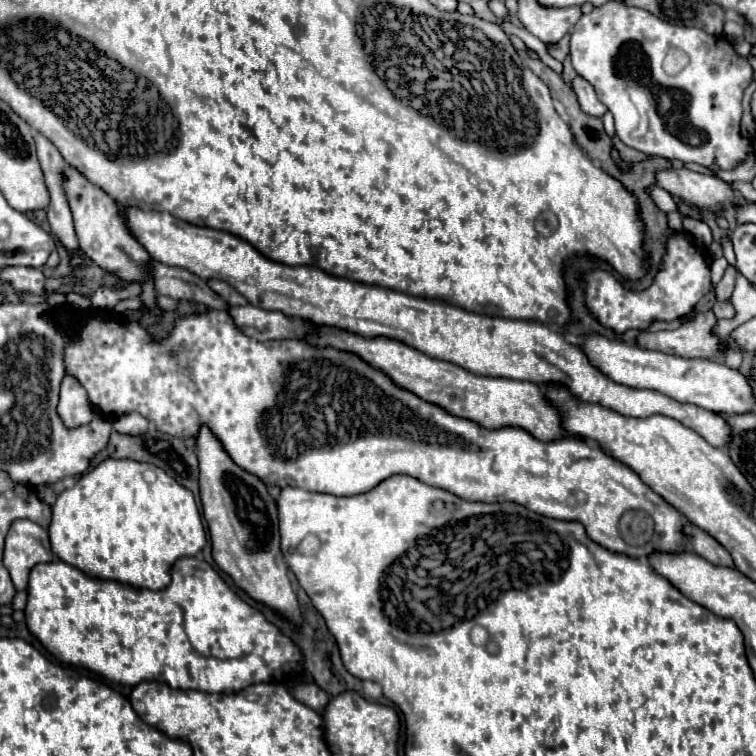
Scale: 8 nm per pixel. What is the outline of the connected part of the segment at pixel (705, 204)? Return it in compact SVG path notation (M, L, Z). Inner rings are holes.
M666 168L656 172L656 186L664 188L672 196L700 208L718 210L728 204L728 200L742 200L732 186L720 178L704 176L686 168Z

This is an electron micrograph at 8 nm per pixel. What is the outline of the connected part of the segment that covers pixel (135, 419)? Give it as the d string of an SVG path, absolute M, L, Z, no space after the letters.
M132 412L128 416L118 416L114 422L114 430L118 434L126 434L126 436L140 436L148 430L148 420L144 420L144 416L140 416L138 412Z

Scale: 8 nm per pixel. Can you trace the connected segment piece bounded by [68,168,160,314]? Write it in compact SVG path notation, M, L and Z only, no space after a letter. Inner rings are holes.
M68 168L68 204L72 204L74 228L76 228L80 248L98 266L106 268L108 272L114 272L120 280L140 282L142 300L150 306L152 312L158 314L160 310L154 304L156 292L154 292L152 284L144 284L144 280L140 280L140 272L136 272L136 268L140 268L140 260L144 260L144 256L148 256L148 252L144 252L144 248L140 248L140 244L136 244L136 240L132 240L132 236L128 236L128 228L124 228L124 220L120 220L120 206L116 204L116 200L112 200L104 190L90 184L84 176L80 176L80 172L76 172L74 168Z

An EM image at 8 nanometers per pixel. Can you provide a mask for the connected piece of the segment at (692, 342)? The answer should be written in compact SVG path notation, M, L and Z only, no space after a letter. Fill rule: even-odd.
M708 310L704 314L696 314L690 322L678 326L676 330L642 332L636 338L636 344L646 350L658 350L682 358L722 360L724 358L720 350L722 338L710 332L714 326L716 326L716 316L712 310Z

